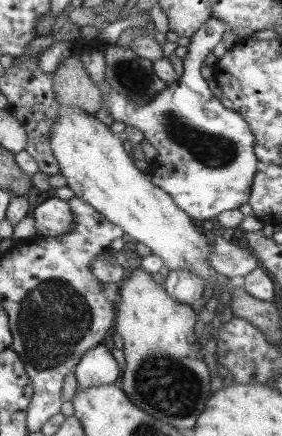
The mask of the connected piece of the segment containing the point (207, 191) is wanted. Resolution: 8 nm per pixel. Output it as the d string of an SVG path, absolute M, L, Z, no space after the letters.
M211 16L204 24L201 24L201 27L189 37L189 42L185 46L186 55L183 59L182 75L175 81L166 84L143 105L132 104L128 97L121 96L110 88L105 79L106 63L101 47L95 45L87 49L80 45L80 42L74 42L72 47L72 54L77 55L88 78L100 91L102 104L106 113L110 114L110 118L114 122L122 123L125 128L134 127L143 132L143 139L156 150L158 156L152 160L152 170L149 174L152 185L168 194L174 204L186 213L186 216L202 221L214 221L220 212L238 209L241 204L246 203L248 195L250 195L252 178L261 167L254 155L256 141L252 137L252 131L248 129L248 125L244 123L240 114L222 107L220 101L208 89L208 81L200 75L200 66L202 66L203 60L220 41L220 36L225 30L225 24Z

